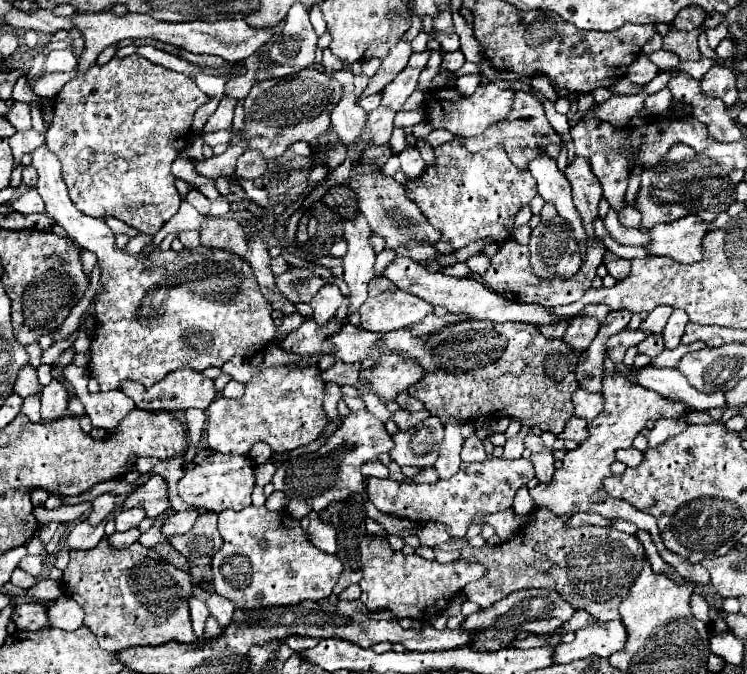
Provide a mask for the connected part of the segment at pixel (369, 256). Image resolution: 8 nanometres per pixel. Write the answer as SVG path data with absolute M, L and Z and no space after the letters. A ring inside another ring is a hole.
M357 214L353 220L345 220L343 226L345 240L349 244L347 254L343 256L343 280L347 282L351 294L349 316L359 310L367 298L367 284L375 278L375 250L371 246L373 230L363 214Z

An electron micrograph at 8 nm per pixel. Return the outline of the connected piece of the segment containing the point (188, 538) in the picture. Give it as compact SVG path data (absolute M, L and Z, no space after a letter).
M201 514L187 534L169 538L169 542L187 560L199 564L205 562L205 558L211 558L223 546L223 540L217 530L217 514Z

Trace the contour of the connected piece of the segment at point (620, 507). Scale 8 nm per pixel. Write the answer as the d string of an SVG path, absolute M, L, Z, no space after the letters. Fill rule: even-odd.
M607 368L603 374L603 398L605 398L605 408L595 420L589 422L589 426L587 426L589 436L583 442L579 442L577 450L571 450L565 454L563 466L555 472L551 482L537 484L531 490L535 504L545 506L559 516L561 514L577 514L577 512L593 512L593 514L601 514L607 518L629 520L629 522L637 524L641 530L647 530L651 534L651 540L655 542L661 558L671 568L675 568L683 578L693 578L697 584L709 584L707 568L703 568L701 564L691 564L691 562L687 562L687 558L679 558L677 554L671 554L671 550L667 550L663 546L663 540L659 538L657 522L651 514L645 514L645 512L633 508L629 502L623 502L619 498L611 498L603 490L603 478L611 476L611 464L617 460L615 452L619 448L631 448L633 438L645 428L645 424L649 420L661 420L661 418L679 420L683 414L695 412L695 408L691 408L683 402L671 402L671 400L663 398L661 394L655 394L647 388L633 384L631 380L627 380L623 376L623 372L609 372Z

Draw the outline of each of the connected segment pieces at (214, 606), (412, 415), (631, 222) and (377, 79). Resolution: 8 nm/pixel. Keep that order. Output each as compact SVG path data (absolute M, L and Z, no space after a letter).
M215 592L209 596L207 606L209 606L211 614L219 620L219 624L221 624L223 628L227 628L227 626L229 626L229 622L231 622L231 616L233 616L235 606L233 606L227 598L223 598L223 596L215 594Z
M397 410L391 420L397 424L399 430L409 430L411 426L415 426L417 422L429 418L431 414L427 414L427 410L419 410L419 412L409 412L409 410Z
M627 206L619 212L619 222L623 226L631 226L631 228L639 228L641 226L641 214L633 208L633 206Z
M399 40L399 44L395 44L389 54L381 60L381 68L377 70L377 74L373 78L369 78L369 86L363 90L363 94L359 98L371 96L381 92L389 82L393 82L393 78L407 66L407 60L411 56L411 44L407 40Z

